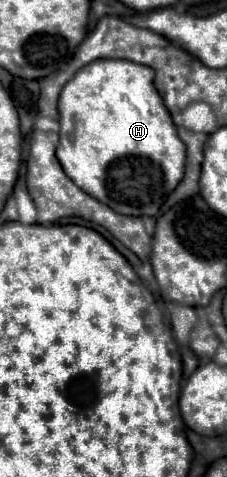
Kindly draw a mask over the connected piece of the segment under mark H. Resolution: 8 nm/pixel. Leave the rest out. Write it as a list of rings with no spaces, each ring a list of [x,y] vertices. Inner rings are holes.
[[[96,60],[80,68],[64,86],[58,102],[60,146],[56,156],[72,182],[118,214],[156,216],[164,200],[184,176],[186,146],[178,138],[170,112],[152,88],[152,68],[130,60]]]

